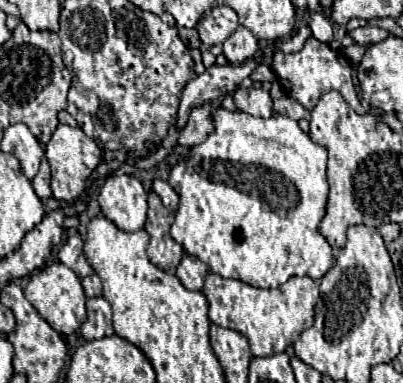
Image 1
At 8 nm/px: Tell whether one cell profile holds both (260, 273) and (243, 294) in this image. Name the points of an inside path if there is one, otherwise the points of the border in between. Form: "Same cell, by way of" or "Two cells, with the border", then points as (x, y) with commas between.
Two cells, with the border (210, 272), (219, 274), (224, 278), (241, 280), (256, 288), (265, 289), (279, 288), (294, 276), (308, 276), (308, 278), (318, 282)

